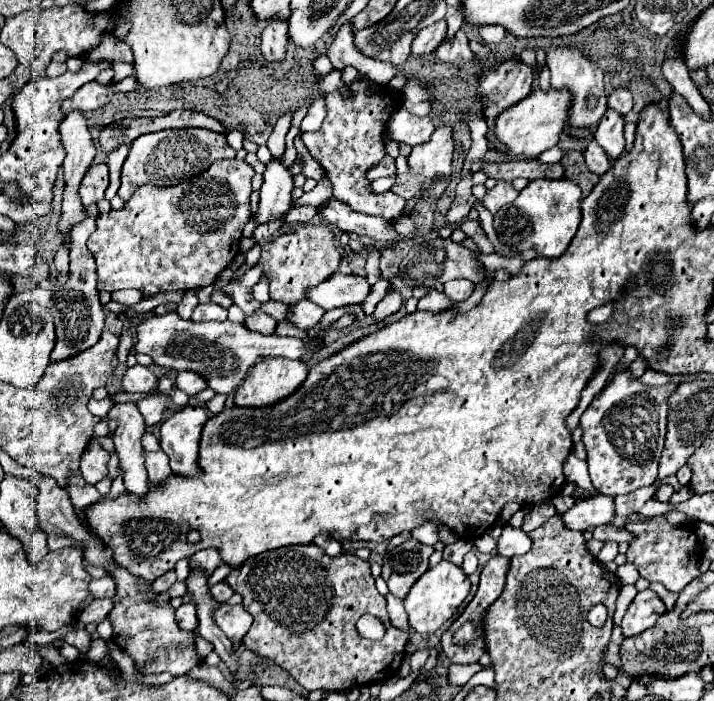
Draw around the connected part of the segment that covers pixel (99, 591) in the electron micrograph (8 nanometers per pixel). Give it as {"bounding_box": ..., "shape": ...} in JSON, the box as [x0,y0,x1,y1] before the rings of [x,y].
{"bounding_box":[89,575,117,597],"shape":[[[107,575],[107,577],[103,577],[103,579],[93,579],[91,585],[89,585],[89,591],[91,591],[95,597],[115,597],[117,587],[115,587],[115,581]]]}

